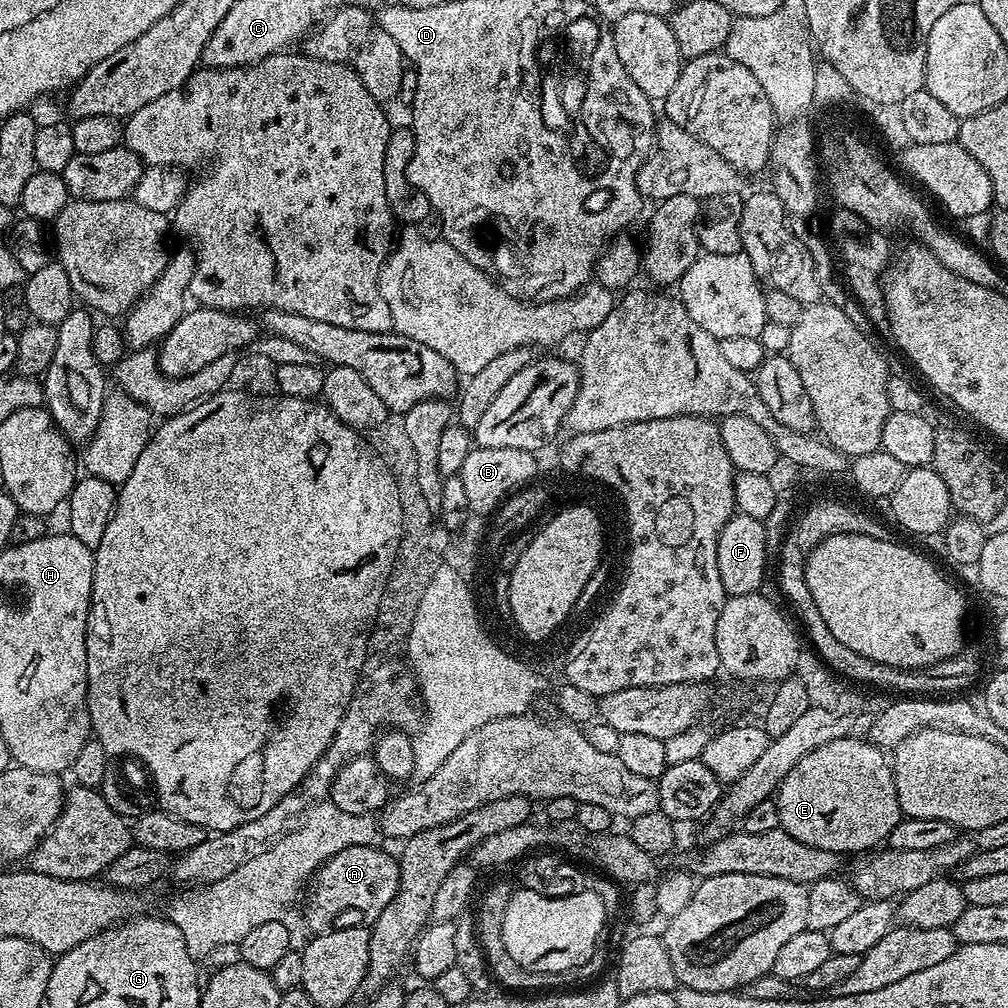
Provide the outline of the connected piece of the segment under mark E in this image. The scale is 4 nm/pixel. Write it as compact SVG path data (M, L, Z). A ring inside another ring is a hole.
M849 734L810 750L776 789L780 827L806 846L845 854L864 854L887 841L902 813L889 757L871 740Z

